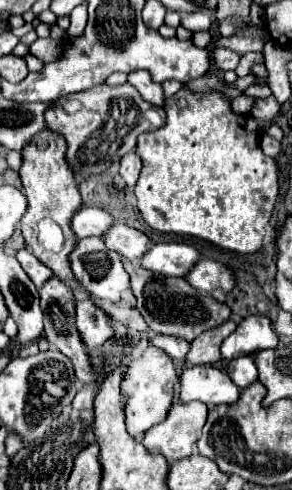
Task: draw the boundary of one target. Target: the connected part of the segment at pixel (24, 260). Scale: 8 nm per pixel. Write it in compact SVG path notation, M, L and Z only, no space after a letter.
M21 249L21 251L17 251L17 261L21 263L21 267L23 267L23 271L31 277L31 281L37 285L37 287L43 287L43 283L53 275L41 261L37 261L37 257L33 257L31 255L31 251L27 251L27 249Z

